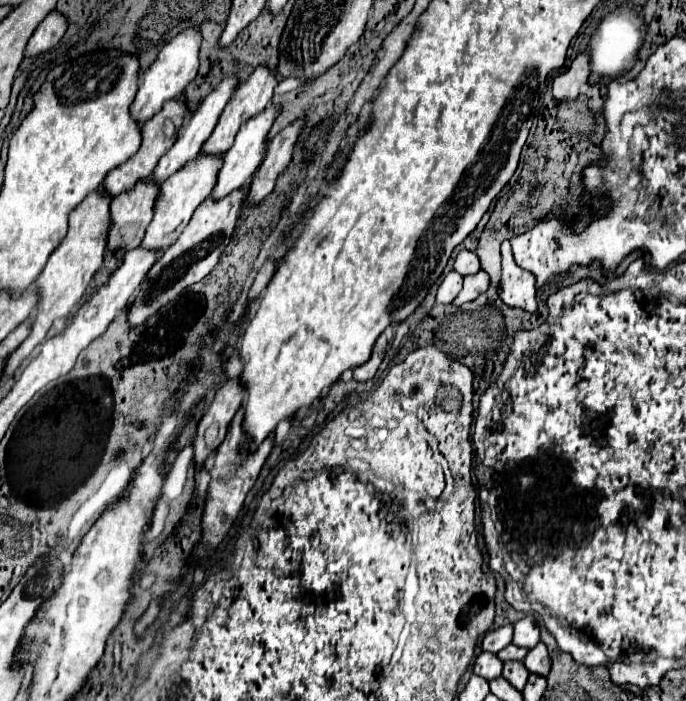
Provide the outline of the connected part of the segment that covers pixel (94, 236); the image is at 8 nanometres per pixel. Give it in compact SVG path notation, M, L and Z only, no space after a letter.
M93 191L79 203L77 209L71 211L69 215L69 231L63 243L53 251L49 257L43 273L37 279L37 289L39 289L39 303L35 309L35 321L31 327L29 337L21 343L21 347L9 357L7 367L3 377L13 375L13 371L21 365L21 361L45 339L47 331L51 329L51 323L55 317L67 317L73 309L73 305L83 297L87 291L93 275L97 269L103 265L103 253L105 253L105 227L109 227L109 203L111 199L105 199L99 191Z

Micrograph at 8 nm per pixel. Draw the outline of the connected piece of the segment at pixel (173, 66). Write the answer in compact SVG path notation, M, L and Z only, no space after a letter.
M193 27L193 31L181 31L181 35L175 35L157 55L153 65L143 73L139 93L135 97L135 103L131 107L131 113L137 123L145 123L151 119L165 101L177 99L185 87L195 79L197 69L199 69L199 49L201 49L201 33L199 27Z

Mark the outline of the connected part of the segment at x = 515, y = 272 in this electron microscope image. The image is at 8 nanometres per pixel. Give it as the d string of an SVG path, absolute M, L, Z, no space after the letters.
M509 241L501 243L501 283L499 283L499 299L517 309L525 309L529 313L537 311L537 299L535 299L535 277L517 267L513 261L511 245Z

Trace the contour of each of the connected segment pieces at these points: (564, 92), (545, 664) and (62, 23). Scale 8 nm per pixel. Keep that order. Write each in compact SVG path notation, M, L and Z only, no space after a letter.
M581 53L575 57L575 61L563 69L555 79L553 79L553 99L557 103L575 99L579 95L581 85L585 85L589 79L589 55Z
M537 643L529 653L527 657L523 659L523 665L535 673L535 675L541 675L541 677L547 677L549 675L549 669L551 669L551 659L549 659L549 653L547 653L547 647L543 643Z
M51 11L37 27L37 31L31 35L27 43L27 55L39 55L43 51L49 51L59 43L59 39L67 31L67 19L61 11Z

